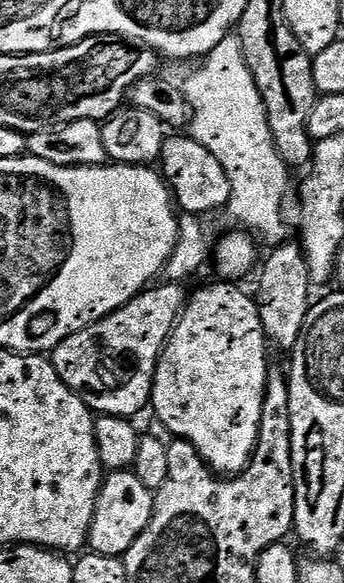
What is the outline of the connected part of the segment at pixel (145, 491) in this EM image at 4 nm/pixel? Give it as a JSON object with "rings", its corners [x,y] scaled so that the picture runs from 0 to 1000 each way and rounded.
{"rings":[[[390,808],[314,810],[288,839],[270,897],[253,919],[262,947],[291,949],[308,955],[355,957],[358,950],[375,945],[375,938],[387,938],[387,931],[398,931],[410,911],[422,911],[422,904],[433,904],[448,868],[445,840],[422,835],[422,828],[410,828],[410,822],[398,822]]]}

